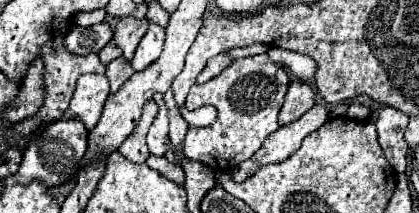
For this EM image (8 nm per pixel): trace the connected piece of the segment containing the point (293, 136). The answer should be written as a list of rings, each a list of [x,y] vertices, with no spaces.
[[[316,104],[294,124],[280,126],[278,132],[274,132],[266,138],[266,144],[262,144],[262,148],[250,160],[246,160],[246,162],[238,164],[238,168],[234,168],[232,180],[244,182],[246,178],[254,176],[254,172],[258,172],[262,166],[280,164],[282,160],[290,158],[300,148],[302,140],[308,134],[312,134],[316,128],[320,128],[328,118],[330,118],[330,112],[324,106]]]

